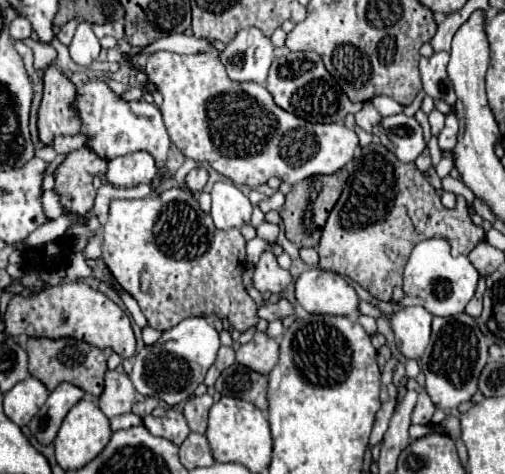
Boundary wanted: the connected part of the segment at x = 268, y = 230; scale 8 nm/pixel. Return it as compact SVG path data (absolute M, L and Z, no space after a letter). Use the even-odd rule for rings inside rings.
M267 221L257 227L257 235L261 239L265 239L267 243L275 243L277 241L277 233L279 233L279 227L273 225L273 223L267 223Z

